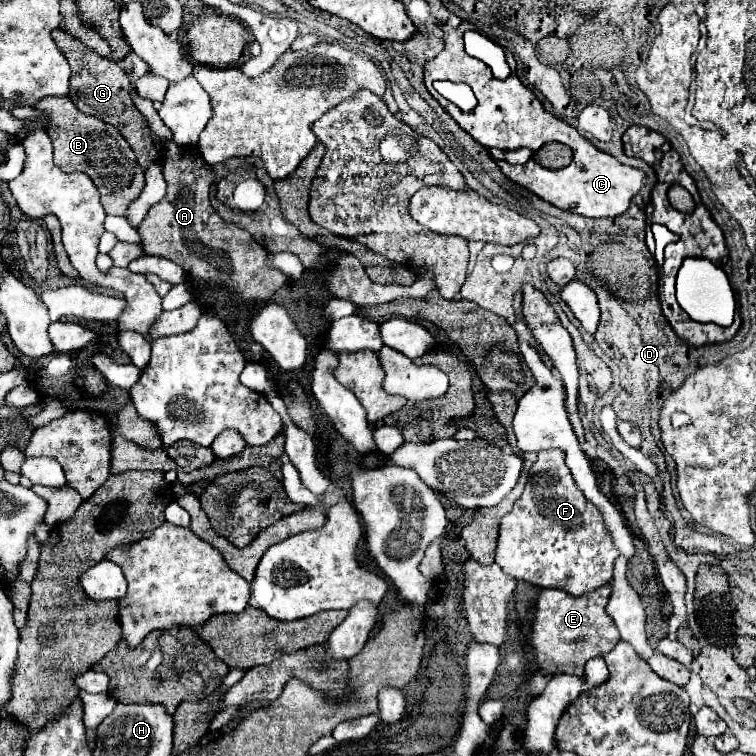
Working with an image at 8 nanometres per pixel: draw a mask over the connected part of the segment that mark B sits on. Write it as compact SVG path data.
M46 96L36 102L36 108L48 112L46 132L54 144L54 164L62 172L88 174L100 192L106 214L124 216L128 204L144 188L144 170L122 134L114 126L80 112L70 98Z

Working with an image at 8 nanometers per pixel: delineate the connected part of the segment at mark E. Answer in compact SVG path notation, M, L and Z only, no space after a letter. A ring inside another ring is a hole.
M610 586L592 590L584 596L570 596L564 590L546 588L536 600L536 614L532 622L532 648L542 670L550 674L584 674L586 660L610 652L620 640L620 634L606 614Z

